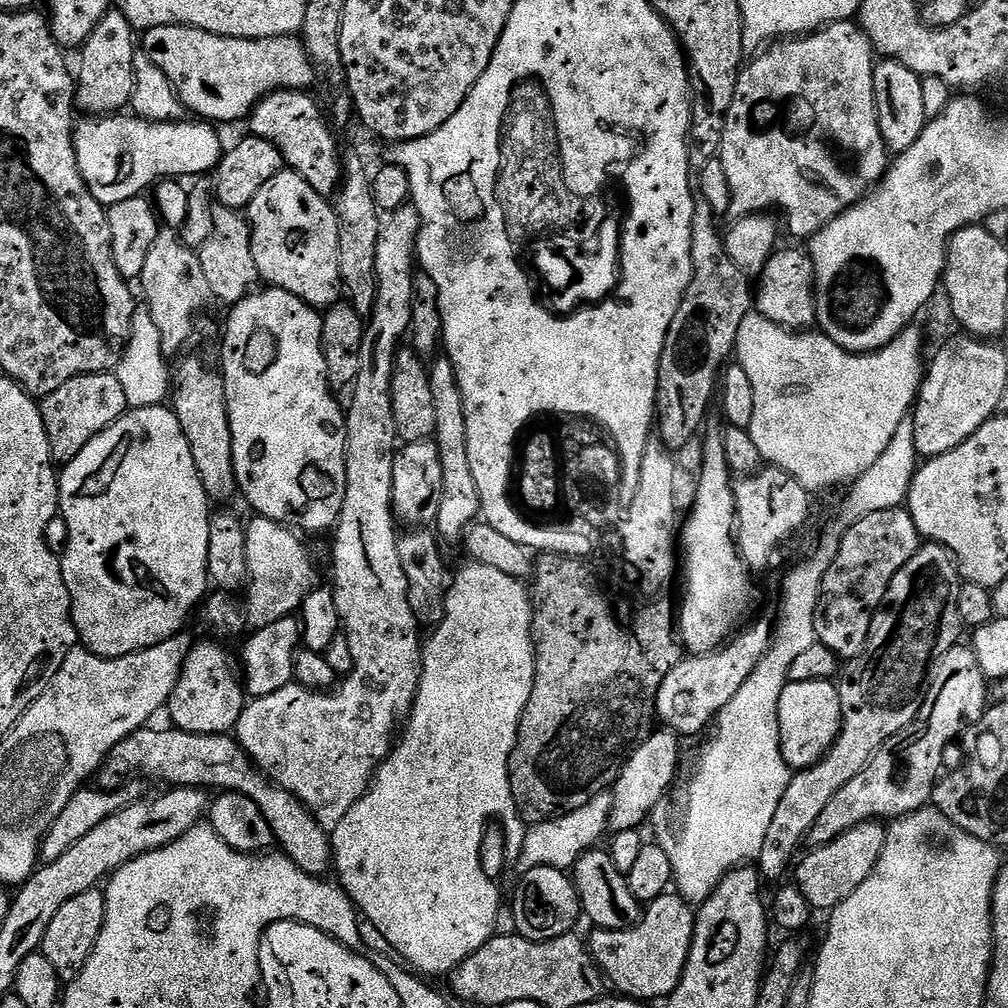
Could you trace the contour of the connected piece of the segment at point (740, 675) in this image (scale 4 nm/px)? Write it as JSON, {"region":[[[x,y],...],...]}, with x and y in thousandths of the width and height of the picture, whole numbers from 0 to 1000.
{"region":[[[752,615],[733,629],[727,630],[708,647],[680,650],[673,657],[673,661],[669,661],[661,671],[653,685],[651,709],[658,717],[660,714],[663,717],[660,719],[666,720],[672,730],[690,730],[705,714],[707,717],[716,703],[726,695],[728,688],[732,688],[732,685],[736,685],[736,681],[748,669],[758,650],[765,645],[767,620]]]}

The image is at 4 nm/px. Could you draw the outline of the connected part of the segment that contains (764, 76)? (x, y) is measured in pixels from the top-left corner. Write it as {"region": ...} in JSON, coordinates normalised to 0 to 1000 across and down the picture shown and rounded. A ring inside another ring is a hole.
{"region":[[[831,20],[814,28],[813,32],[778,38],[765,46],[759,47],[758,52],[746,64],[734,72],[734,80],[730,82],[730,96],[720,117],[720,125],[716,133],[716,145],[712,157],[716,161],[716,169],[720,169],[720,177],[726,186],[727,215],[744,214],[757,211],[759,208],[775,206],[782,217],[782,226],[790,234],[805,236],[811,234],[824,218],[831,216],[840,206],[845,206],[852,198],[856,198],[862,190],[866,189],[876,180],[883,166],[883,148],[881,140],[877,138],[877,130],[873,128],[873,110],[869,107],[869,63],[865,39],[858,34],[852,23],[845,20]]]}

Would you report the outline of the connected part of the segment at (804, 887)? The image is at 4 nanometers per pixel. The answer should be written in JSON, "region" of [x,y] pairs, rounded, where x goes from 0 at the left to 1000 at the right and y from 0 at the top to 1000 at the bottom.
{"region":[[[868,813],[847,819],[827,835],[814,841],[806,841],[803,849],[795,848],[788,861],[788,875],[796,887],[800,887],[807,902],[830,901],[839,895],[839,891],[843,891],[843,887],[847,887],[847,883],[851,883],[851,879],[855,879],[855,875],[859,875],[859,871],[863,871],[863,867],[867,867],[867,859],[871,859],[871,851],[875,851],[880,831],[881,821]]]}

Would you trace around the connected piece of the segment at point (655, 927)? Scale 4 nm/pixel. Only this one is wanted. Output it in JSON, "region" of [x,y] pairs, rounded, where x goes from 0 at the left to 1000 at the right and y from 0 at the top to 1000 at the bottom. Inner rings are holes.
{"region":[[[660,887],[646,894],[638,902],[635,913],[629,919],[617,923],[605,923],[604,921],[591,921],[585,932],[585,943],[591,951],[595,963],[599,965],[602,975],[612,980],[614,987],[626,990],[632,994],[638,992],[655,992],[667,987],[673,978],[677,966],[681,962],[683,947],[687,941],[687,932],[690,923],[690,905],[688,898],[684,897],[674,887]]]}

